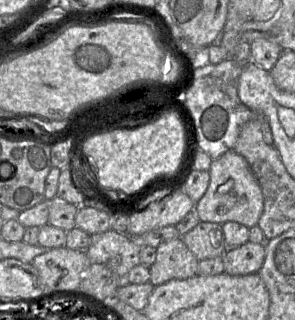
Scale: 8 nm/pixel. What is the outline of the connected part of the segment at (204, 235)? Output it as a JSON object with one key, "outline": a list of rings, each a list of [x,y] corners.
{"outline":[[[200,221],[181,238],[199,261],[222,257],[227,250],[222,224]]]}

